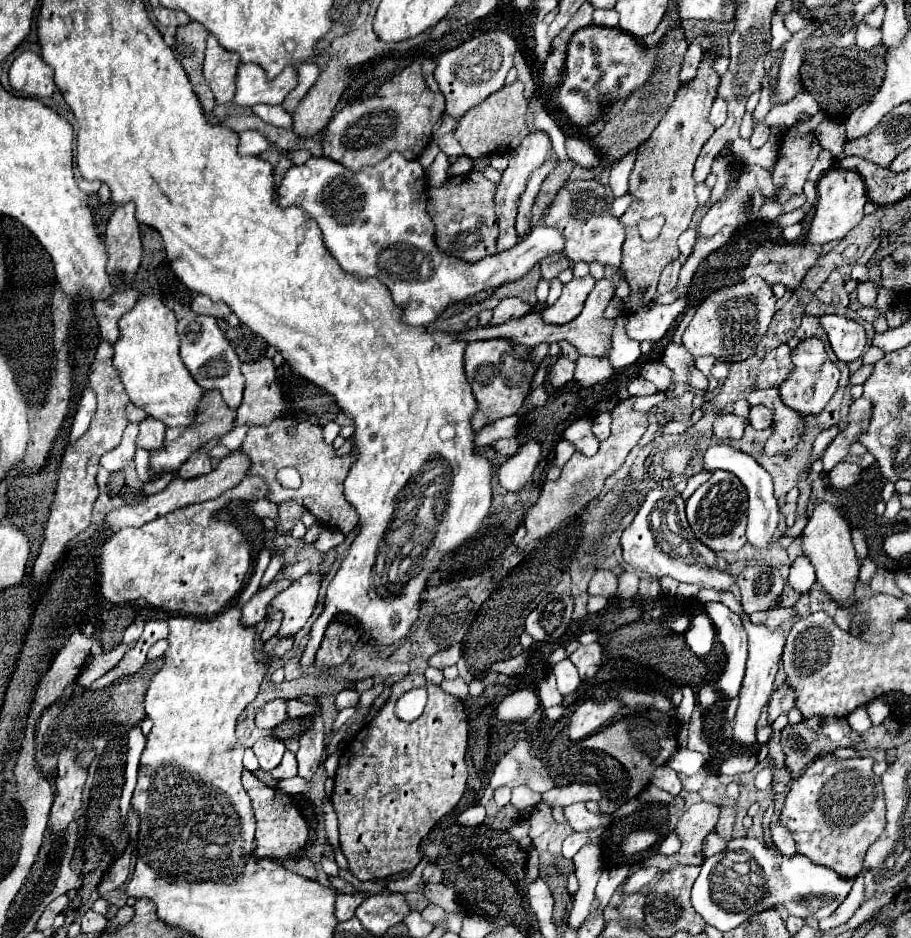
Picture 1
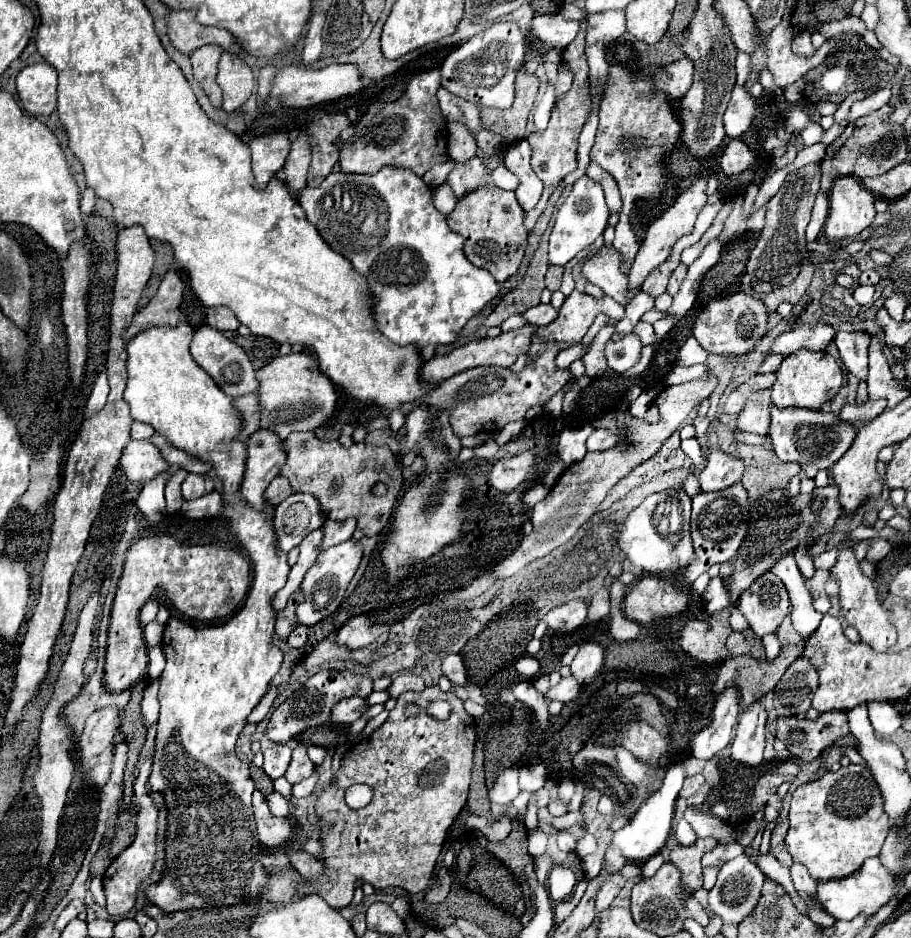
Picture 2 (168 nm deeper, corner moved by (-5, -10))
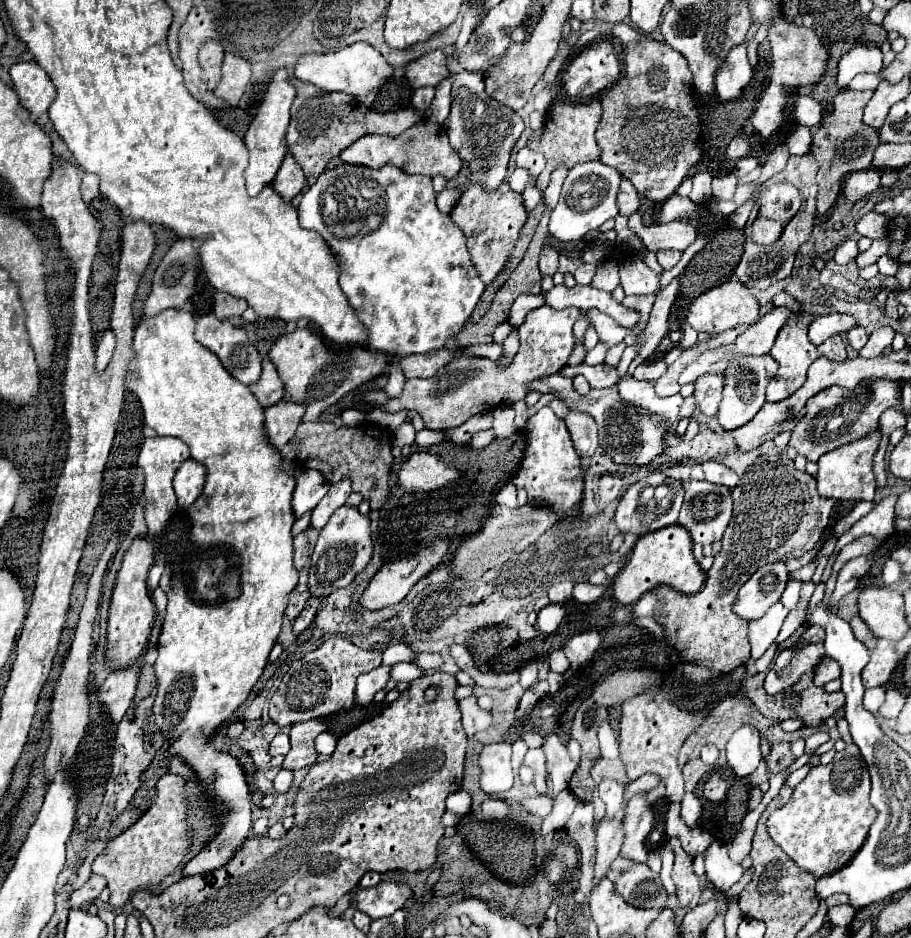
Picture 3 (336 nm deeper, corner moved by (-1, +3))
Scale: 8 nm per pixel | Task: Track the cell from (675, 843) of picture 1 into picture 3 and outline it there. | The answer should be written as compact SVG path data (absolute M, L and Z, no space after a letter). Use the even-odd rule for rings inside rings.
M648 864L630 866L616 880L618 894L636 908L664 910L668 906L668 894L662 888L660 876L648 868Z

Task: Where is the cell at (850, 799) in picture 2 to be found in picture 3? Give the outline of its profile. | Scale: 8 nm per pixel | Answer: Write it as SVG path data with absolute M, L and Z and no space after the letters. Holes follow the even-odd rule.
M850 744L842 752L836 752L830 764L810 768L808 776L794 788L790 802L768 818L768 834L802 870L814 874L816 878L826 876L850 862L878 818L868 794L868 766L858 746Z

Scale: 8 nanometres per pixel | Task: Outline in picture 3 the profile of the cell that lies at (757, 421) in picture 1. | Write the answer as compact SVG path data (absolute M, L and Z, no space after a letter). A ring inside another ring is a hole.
M752 356L752 358L736 358L728 368L726 368L726 386L718 410L718 422L724 430L736 430L750 422L756 412L764 406L764 390L768 382L774 378L778 370L778 362L774 362L772 356Z

